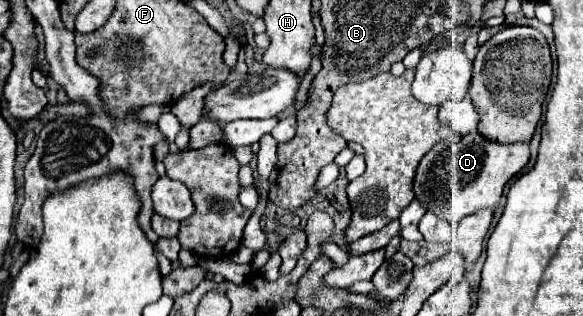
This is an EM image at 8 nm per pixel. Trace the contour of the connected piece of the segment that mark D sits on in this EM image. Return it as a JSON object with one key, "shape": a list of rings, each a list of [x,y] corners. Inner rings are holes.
{"shape":[[[478,132],[462,136],[458,142],[446,148],[446,140],[438,142],[418,164],[414,176],[414,194],[422,206],[458,226],[458,222],[476,210],[494,208],[504,192],[504,186],[514,178],[530,158],[528,144],[506,144],[488,142]]]}

